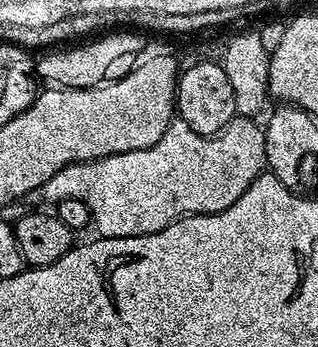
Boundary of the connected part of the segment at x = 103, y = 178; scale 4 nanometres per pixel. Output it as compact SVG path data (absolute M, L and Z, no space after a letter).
M237 115L217 135L194 133L190 125L182 118L173 118L172 124L162 133L162 137L154 145L146 149L138 149L130 153L107 155L101 159L93 159L91 163L71 163L50 177L38 189L30 189L27 202L36 209L43 208L43 203L55 205L62 201L82 201L86 209L90 209L94 231L101 239L117 239L118 237L138 237L158 233L166 229L174 221L186 215L213 215L225 211L258 176L266 171L266 141L264 127L256 124L255 118Z

